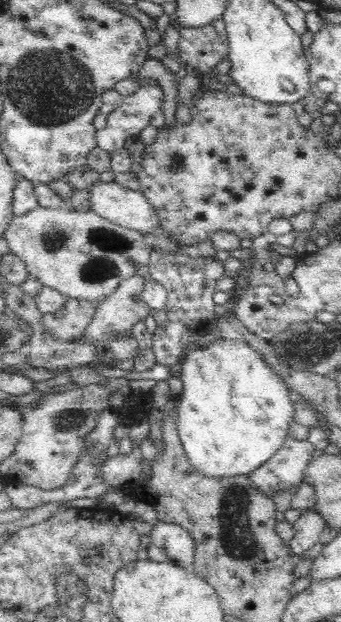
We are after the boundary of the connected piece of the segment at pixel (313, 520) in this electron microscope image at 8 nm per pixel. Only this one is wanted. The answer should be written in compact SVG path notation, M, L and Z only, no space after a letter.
M314 509L302 510L300 518L293 524L293 538L289 540L294 554L303 556L310 548L314 548L324 528L325 523Z

